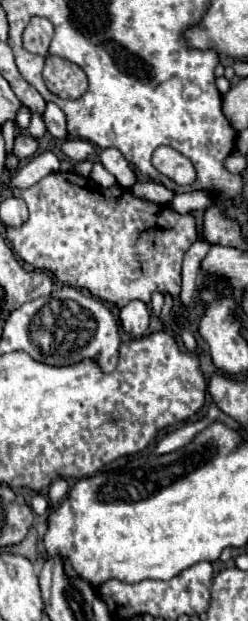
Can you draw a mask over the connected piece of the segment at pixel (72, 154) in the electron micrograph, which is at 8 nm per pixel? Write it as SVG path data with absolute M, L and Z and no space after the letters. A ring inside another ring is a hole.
M66 139L62 143L62 153L80 163L80 161L96 161L96 149L90 141L84 141L84 139Z

